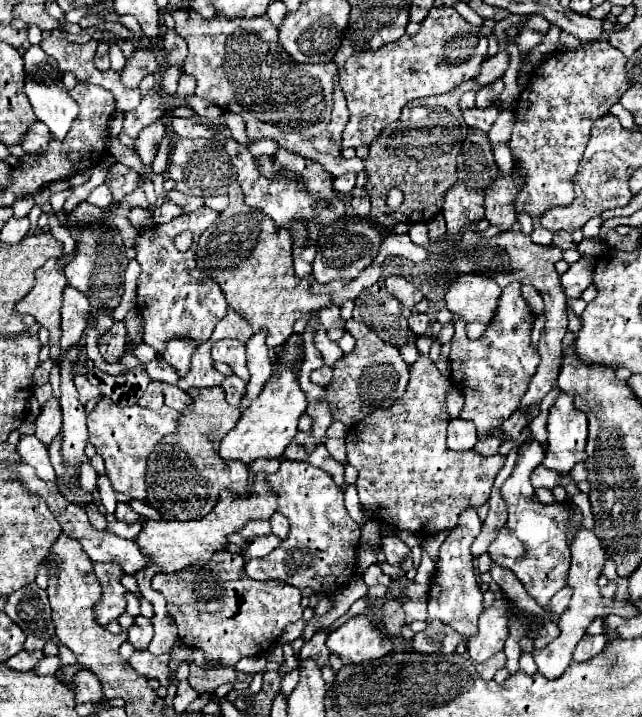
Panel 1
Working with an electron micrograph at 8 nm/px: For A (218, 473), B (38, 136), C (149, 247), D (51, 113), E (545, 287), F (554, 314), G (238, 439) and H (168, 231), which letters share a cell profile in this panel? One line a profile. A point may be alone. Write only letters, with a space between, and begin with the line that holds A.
A
B
C H
D
E F
G

